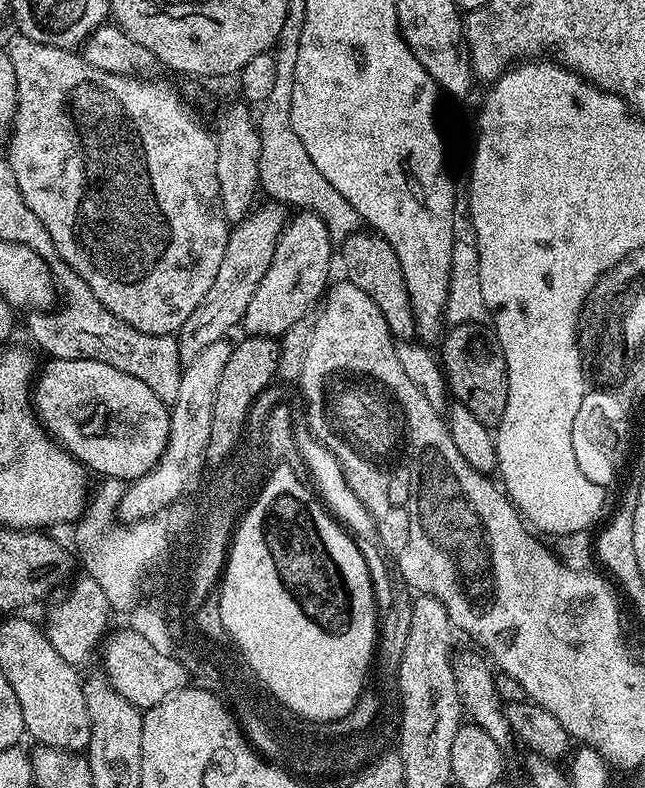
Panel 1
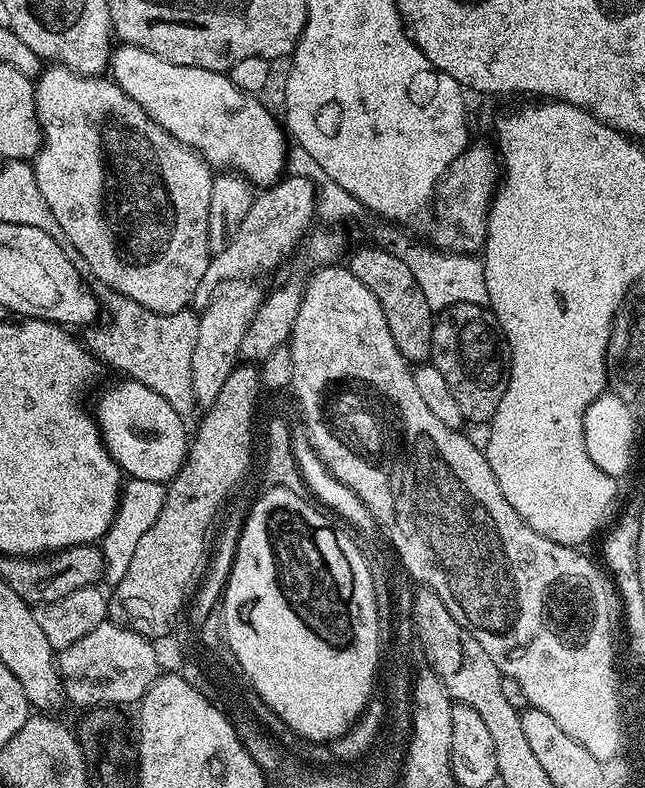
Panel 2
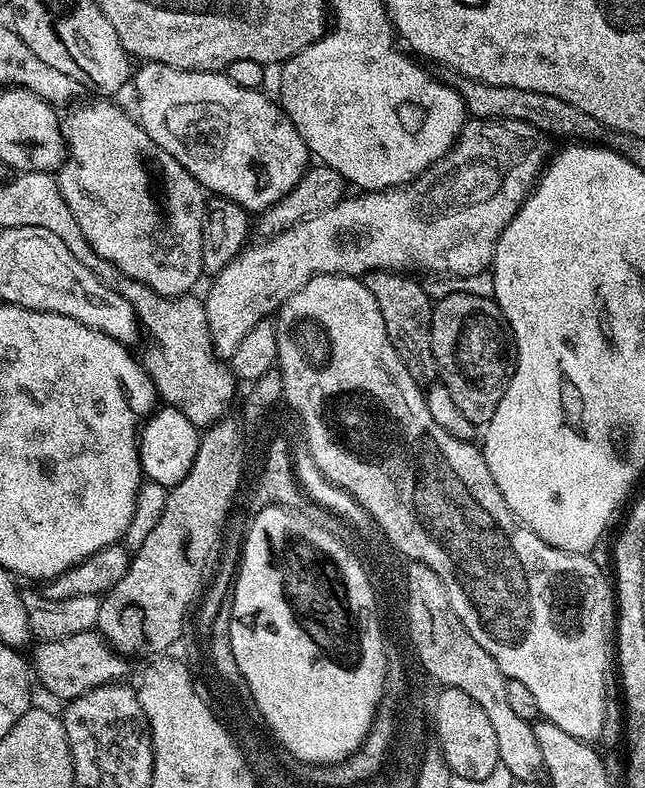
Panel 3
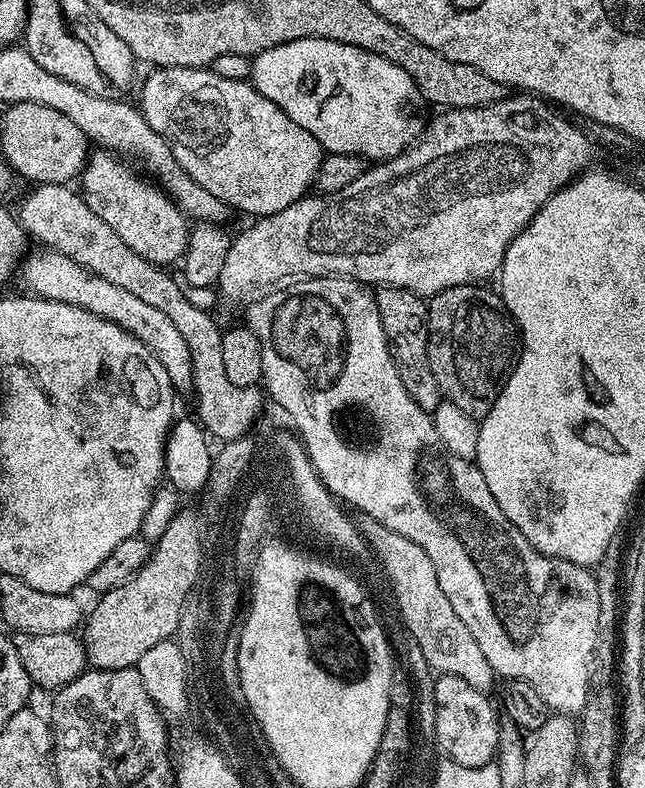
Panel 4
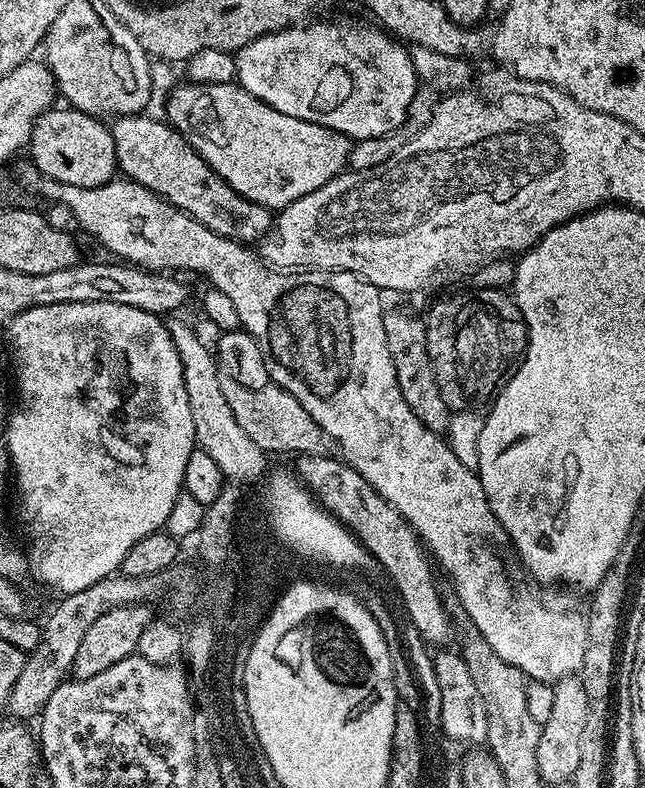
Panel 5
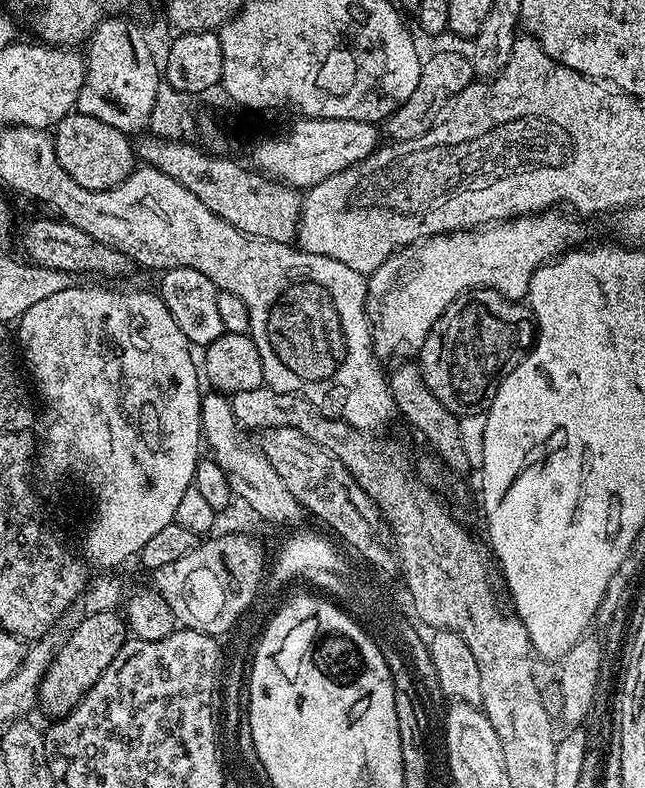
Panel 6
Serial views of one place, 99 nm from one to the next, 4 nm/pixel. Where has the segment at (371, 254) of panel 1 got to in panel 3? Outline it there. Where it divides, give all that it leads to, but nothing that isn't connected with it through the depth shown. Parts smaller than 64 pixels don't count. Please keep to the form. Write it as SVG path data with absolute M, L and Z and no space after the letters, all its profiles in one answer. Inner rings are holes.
M366 272L362 279L366 290L374 294L374 302L378 302L378 310L382 310L382 322L386 322L386 334L398 350L398 358L402 358L402 366L410 370L410 378L414 378L421 386L428 386L437 379L434 350L432 349L432 310L434 301L418 279L411 280L411 275L403 272Z

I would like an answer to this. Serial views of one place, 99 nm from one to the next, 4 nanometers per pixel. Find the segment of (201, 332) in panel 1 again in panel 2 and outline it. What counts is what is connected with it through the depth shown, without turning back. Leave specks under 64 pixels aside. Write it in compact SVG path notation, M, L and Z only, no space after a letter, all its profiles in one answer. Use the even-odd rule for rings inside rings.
M289 174L277 180L271 188L263 189L253 199L246 213L246 222L242 222L232 241L221 252L215 253L206 266L206 274L202 274L202 282L198 282L198 290L194 290L192 295L191 307L203 310L213 296L231 285L228 284L231 280L248 282L251 276L274 267L298 240L305 239L306 233L313 227L312 220L317 219L317 197L318 191L312 181Z

